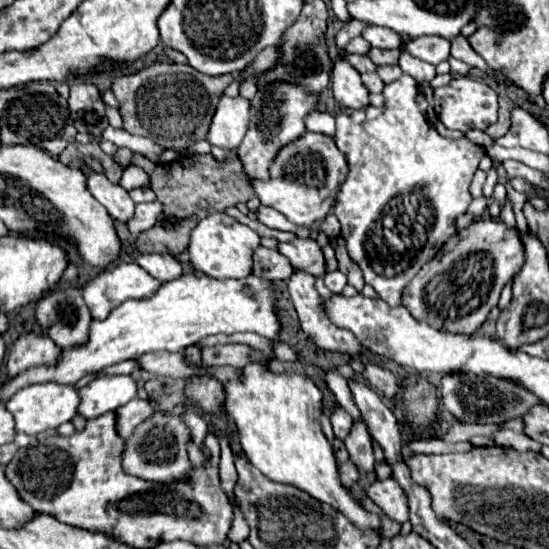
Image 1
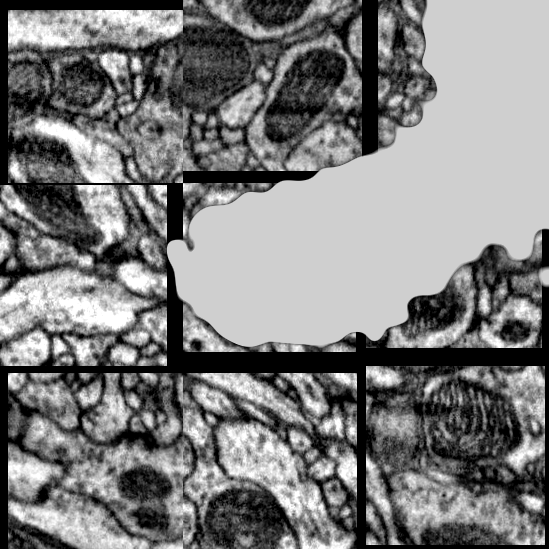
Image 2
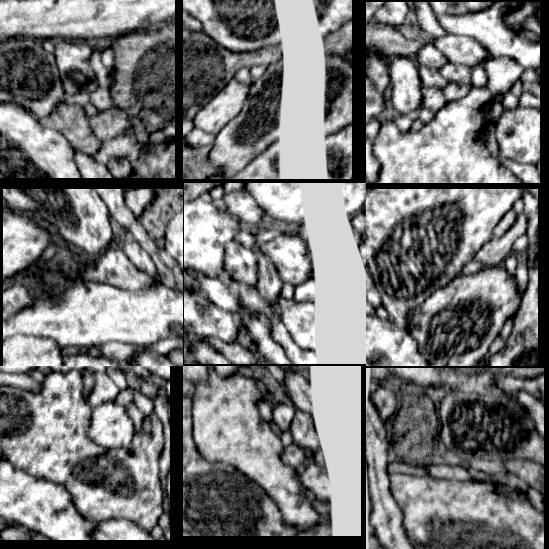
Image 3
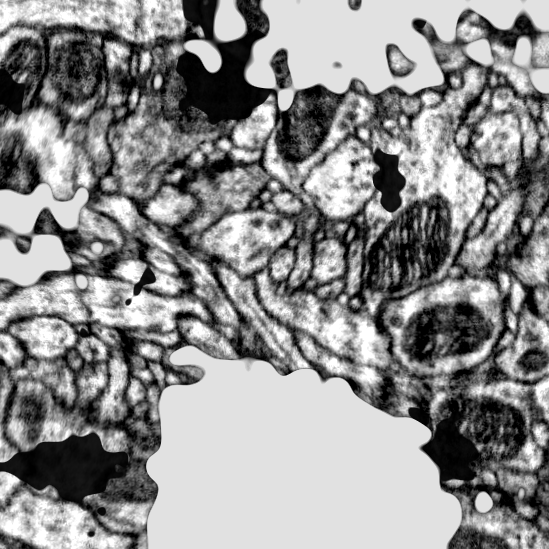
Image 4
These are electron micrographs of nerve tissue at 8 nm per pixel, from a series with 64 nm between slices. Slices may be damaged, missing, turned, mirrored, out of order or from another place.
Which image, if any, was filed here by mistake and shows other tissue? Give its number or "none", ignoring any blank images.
none

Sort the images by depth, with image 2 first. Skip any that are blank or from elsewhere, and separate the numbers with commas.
2, 4, 3, 1

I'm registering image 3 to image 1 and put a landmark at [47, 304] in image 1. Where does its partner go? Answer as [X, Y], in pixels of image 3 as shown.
[37, 272]

